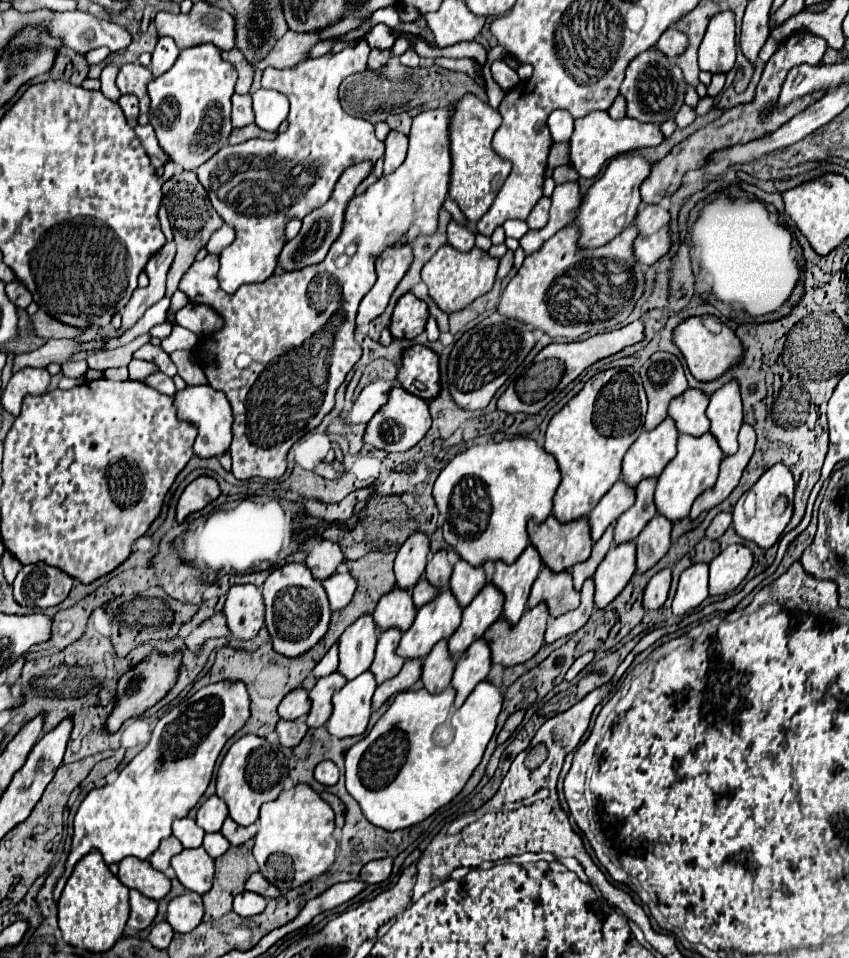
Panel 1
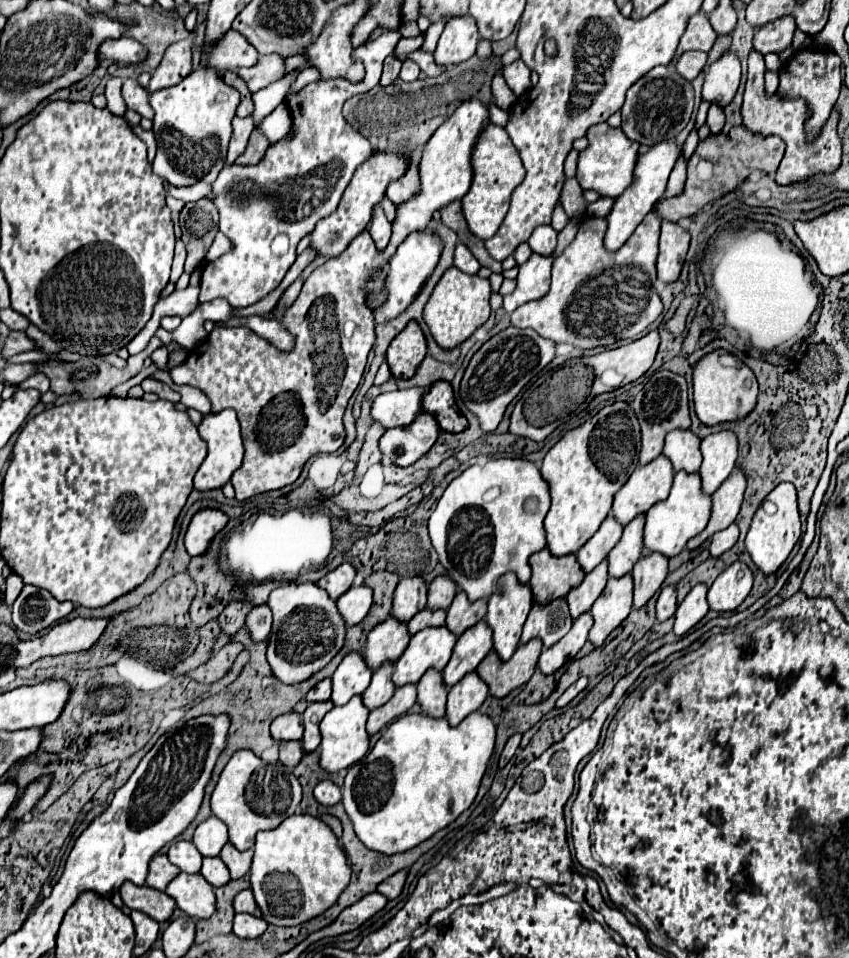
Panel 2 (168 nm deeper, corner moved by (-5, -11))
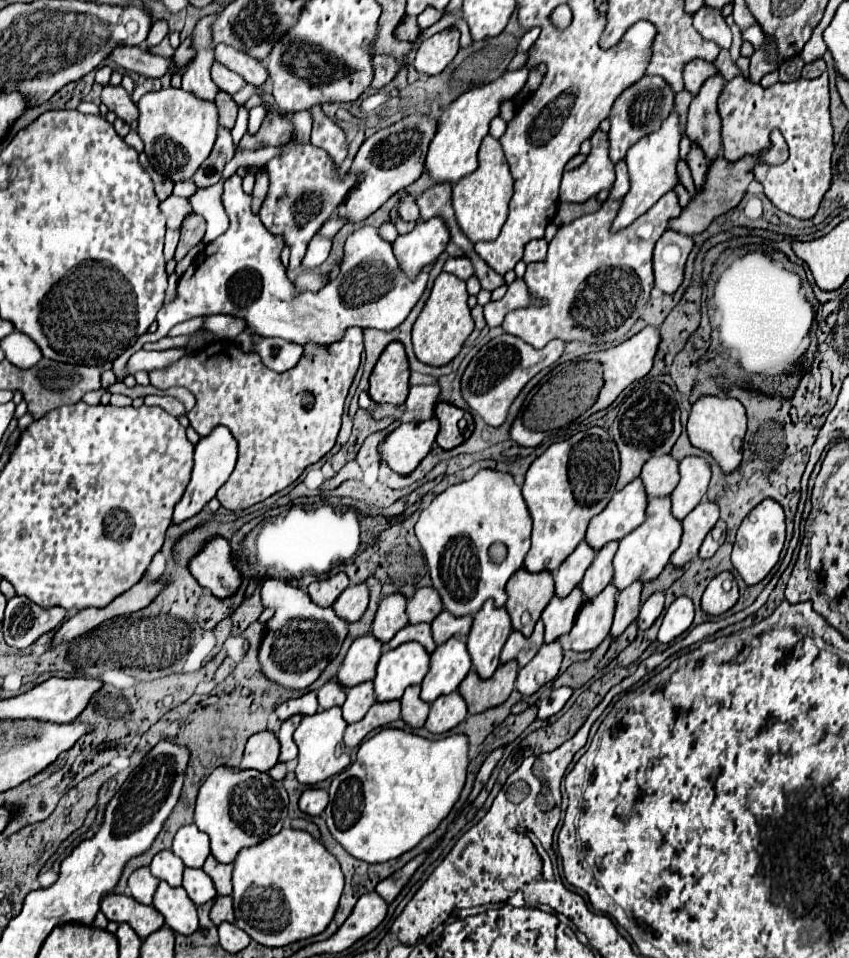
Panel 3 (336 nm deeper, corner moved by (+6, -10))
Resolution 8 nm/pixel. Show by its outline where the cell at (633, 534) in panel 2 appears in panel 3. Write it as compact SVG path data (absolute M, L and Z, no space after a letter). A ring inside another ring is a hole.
M611 542L611 546L605 546L593 560L593 564L587 568L585 578L581 580L581 592L583 598L591 600L595 598L609 582L611 582L611 562L615 556L619 542Z

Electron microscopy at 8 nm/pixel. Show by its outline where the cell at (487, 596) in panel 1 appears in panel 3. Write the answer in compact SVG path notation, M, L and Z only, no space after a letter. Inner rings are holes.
M451 638L437 646L431 654L431 666L421 682L421 700L433 702L443 694L457 690L461 680L471 670L471 658L467 656L465 642L461 638Z

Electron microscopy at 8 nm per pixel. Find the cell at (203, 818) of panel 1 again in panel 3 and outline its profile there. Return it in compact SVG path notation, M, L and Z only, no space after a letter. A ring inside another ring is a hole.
M195 824L183 826L173 838L171 852L179 856L187 868L201 868L209 856L207 834L203 834Z

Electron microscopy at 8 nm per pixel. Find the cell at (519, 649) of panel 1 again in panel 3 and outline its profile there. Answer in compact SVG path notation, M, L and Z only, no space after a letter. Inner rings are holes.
M515 662L499 666L489 680L475 678L475 672L471 670L467 678L459 684L459 694L463 696L469 714L479 714L503 704L515 688L515 678L517 678Z

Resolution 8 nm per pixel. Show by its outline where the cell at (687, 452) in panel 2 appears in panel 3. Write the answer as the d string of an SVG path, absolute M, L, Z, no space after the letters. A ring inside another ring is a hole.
M671 454L663 458L651 456L649 462L641 470L641 482L649 498L663 498L675 490L675 482L679 482L679 464L671 462Z

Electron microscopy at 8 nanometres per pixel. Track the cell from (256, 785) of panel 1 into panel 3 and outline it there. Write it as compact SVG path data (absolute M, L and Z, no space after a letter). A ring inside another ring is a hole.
M219 766L203 782L195 806L195 824L211 838L211 854L217 862L229 864L249 846L255 846L281 832L287 816L289 796L281 782L275 782L267 772L233 770Z

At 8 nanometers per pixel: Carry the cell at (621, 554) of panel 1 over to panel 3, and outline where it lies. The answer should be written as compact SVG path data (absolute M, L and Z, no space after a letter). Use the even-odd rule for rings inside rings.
M607 586L599 596L585 602L585 606L579 610L573 630L569 632L575 652L591 652L607 638L615 612L615 596L615 590Z

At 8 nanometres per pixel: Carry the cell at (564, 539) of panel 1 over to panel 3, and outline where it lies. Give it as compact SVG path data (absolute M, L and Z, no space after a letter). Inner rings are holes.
M521 568L507 582L507 596L509 596L509 600L505 604L505 610L511 616L513 630L521 632L523 636L529 636L533 632L533 626L539 620L541 612L555 596L553 594L553 574L551 572L531 574ZM525 612L531 616L531 620L527 624L521 622L521 616Z

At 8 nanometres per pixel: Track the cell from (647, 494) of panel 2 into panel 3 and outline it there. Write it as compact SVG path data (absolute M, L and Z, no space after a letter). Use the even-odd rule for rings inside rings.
M635 478L621 492L615 492L607 508L589 522L585 542L599 552L607 542L625 538L643 522L645 508L647 498L643 498L643 484Z

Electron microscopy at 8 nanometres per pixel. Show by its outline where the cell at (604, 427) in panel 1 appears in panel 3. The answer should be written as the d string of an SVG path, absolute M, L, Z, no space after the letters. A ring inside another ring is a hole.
M599 426L581 430L565 442L551 444L539 458L533 460L523 482L523 498L533 520L531 550L523 562L527 572L553 572L561 566L561 562L583 540L589 520L609 504L615 492L617 472L617 446L611 442L609 432Z

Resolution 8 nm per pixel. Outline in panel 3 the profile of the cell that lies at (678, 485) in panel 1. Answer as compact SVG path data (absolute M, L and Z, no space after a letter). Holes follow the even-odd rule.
M653 498L647 504L645 512L647 512L645 522L639 528L635 528L631 534L627 534L627 538L623 538L619 542L619 550L613 558L613 580L611 580L611 584L617 588L617 592L625 590L635 580L639 580L643 584L655 580L661 574L661 570L669 564L671 554L679 546L681 522L671 514L669 498L657 498L657 500Z

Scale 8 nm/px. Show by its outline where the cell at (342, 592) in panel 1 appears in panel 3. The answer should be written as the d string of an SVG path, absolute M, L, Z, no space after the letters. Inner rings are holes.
M357 584L357 586L349 586L335 602L333 610L337 612L337 616L341 616L347 622L355 622L363 616L363 612L367 610L369 604L369 588L367 584Z

